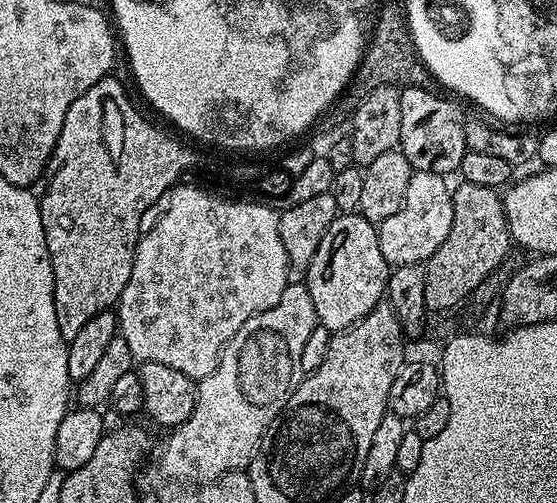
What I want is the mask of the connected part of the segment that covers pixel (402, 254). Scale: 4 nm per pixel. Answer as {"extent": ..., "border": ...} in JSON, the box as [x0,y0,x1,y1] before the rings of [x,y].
{"extent":[377,172,452,266],"border":[[[415,172],[408,182],[408,194],[404,198],[402,208],[392,214],[382,224],[377,225],[380,254],[384,254],[387,264],[391,266],[403,264],[425,265],[427,260],[440,250],[444,238],[448,238],[448,230],[452,230],[452,195],[451,185],[446,185],[443,177],[431,172]]]}

